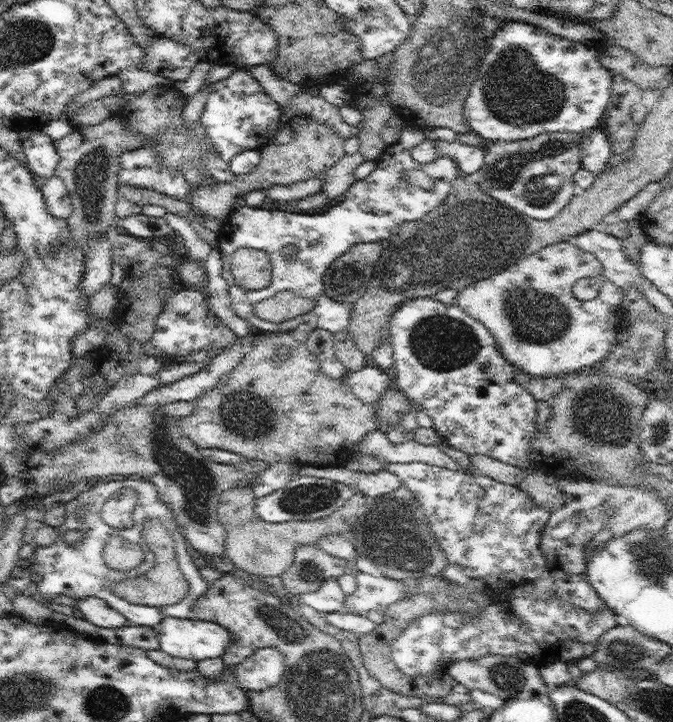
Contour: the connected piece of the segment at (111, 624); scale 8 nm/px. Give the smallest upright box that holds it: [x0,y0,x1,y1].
[76,597,128,629]

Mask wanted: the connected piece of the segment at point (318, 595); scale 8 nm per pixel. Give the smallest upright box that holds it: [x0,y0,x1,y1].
[300,578,345,614]

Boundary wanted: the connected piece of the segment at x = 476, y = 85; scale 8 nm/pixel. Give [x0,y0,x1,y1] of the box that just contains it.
[463,20,614,144]

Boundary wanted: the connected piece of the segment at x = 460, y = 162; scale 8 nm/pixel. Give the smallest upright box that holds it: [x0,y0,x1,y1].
[435,139,486,177]

